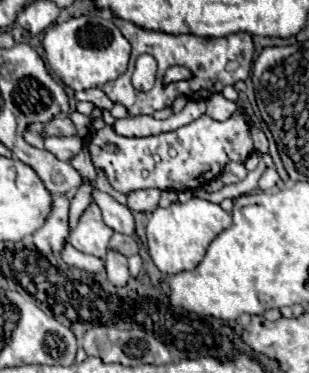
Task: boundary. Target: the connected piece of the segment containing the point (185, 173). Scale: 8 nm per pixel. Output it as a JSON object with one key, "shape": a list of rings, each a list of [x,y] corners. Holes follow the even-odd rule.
{"shape":[[[238,108],[228,120],[218,122],[202,114],[194,122],[156,136],[146,138],[126,138],[118,136],[112,128],[104,128],[88,136],[86,144],[92,154],[96,168],[102,168],[110,184],[122,192],[134,192],[140,188],[160,188],[160,190],[196,190],[220,176],[228,162],[244,162],[254,152],[254,142],[248,128],[250,116],[244,108]],[[104,144],[114,144],[118,152],[102,152]]]}

